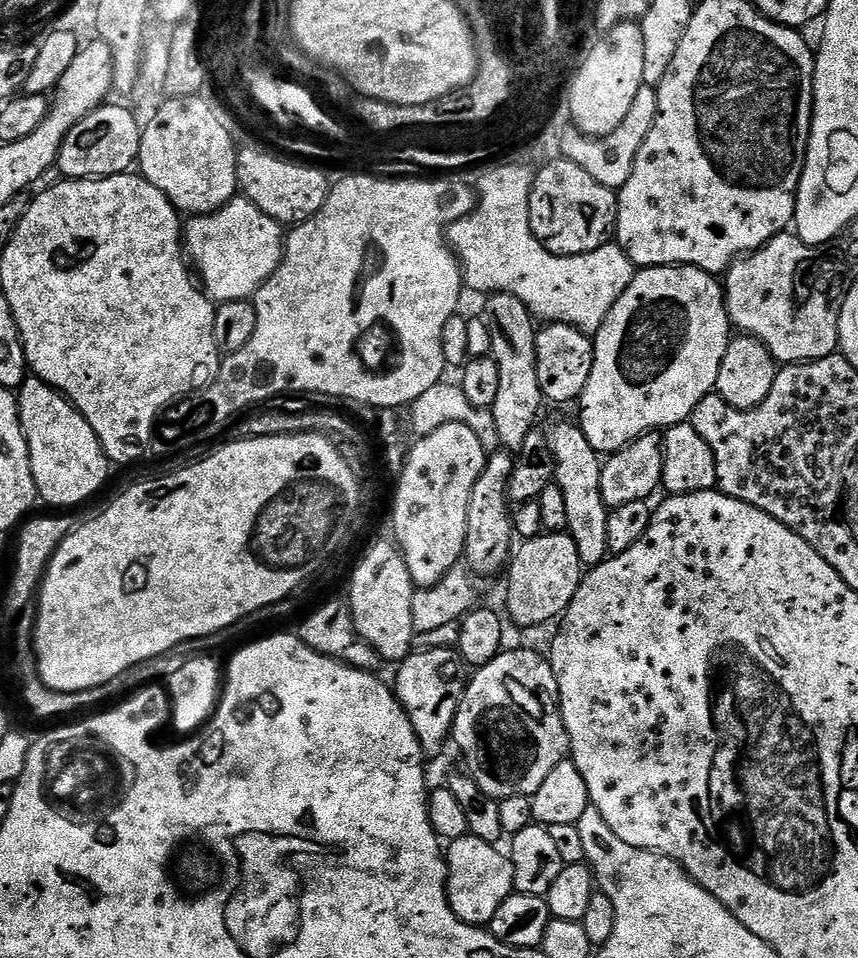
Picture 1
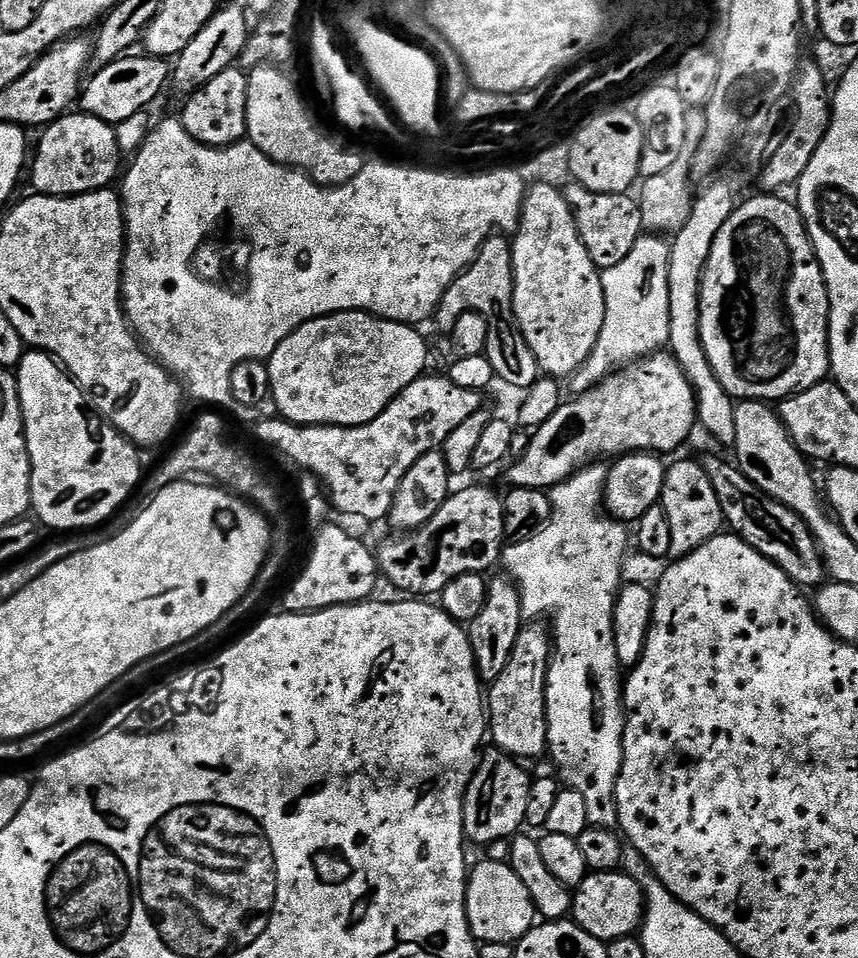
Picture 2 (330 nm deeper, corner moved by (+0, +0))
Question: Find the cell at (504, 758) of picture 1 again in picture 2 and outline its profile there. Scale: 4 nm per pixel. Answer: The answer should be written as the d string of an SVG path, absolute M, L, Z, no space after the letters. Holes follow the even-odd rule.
M499 750L493 753L477 763L464 796L464 835L480 846L517 835L525 827L526 798L530 798L530 776L524 773L525 765Z

